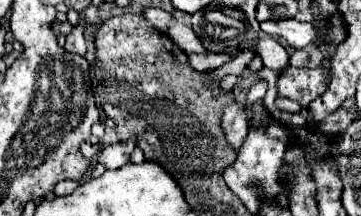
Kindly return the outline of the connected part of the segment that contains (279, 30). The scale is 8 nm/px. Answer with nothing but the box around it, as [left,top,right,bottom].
[261,18,315,48]

